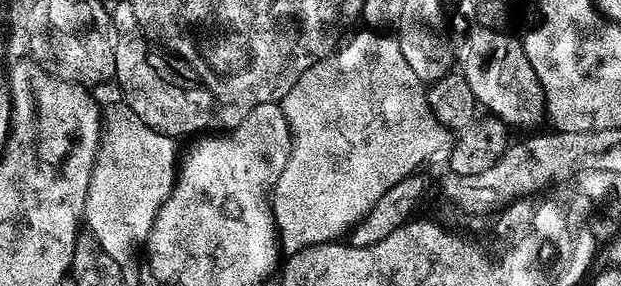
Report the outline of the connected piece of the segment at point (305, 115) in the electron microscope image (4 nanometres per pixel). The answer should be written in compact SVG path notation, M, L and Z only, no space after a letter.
M390 33L370 34L374 36L354 35L350 40L347 38L337 50L321 59L316 65L312 65L312 69L308 69L308 73L304 73L304 77L300 77L300 81L296 81L292 89L288 89L288 93L281 101L280 106L290 130L290 156L280 177L272 184L272 206L274 224L278 226L279 236L290 235L292 237L290 255L300 253L300 249L308 249L312 245L341 240L343 236L357 227L358 223L380 201L380 197L384 197L384 193L388 193L388 189L396 185L396 181L404 181L404 177L415 174L421 168L418 166L428 162L437 151L445 152L451 146L451 131L444 125L440 125L440 121L436 121L436 113L432 113L426 100L427 84L422 83L420 77L412 73L408 61L404 61L404 53L400 53L397 38L393 34L386 34Z

